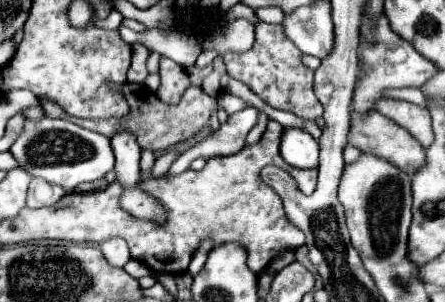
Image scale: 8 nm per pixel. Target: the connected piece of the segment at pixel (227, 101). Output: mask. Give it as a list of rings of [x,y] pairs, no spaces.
[[[222,93],[218,103],[224,107],[224,111],[226,111],[228,115],[232,115],[232,113],[240,111],[242,107],[246,107],[246,101],[242,101],[240,97],[236,97],[236,95],[232,95],[232,93]]]

